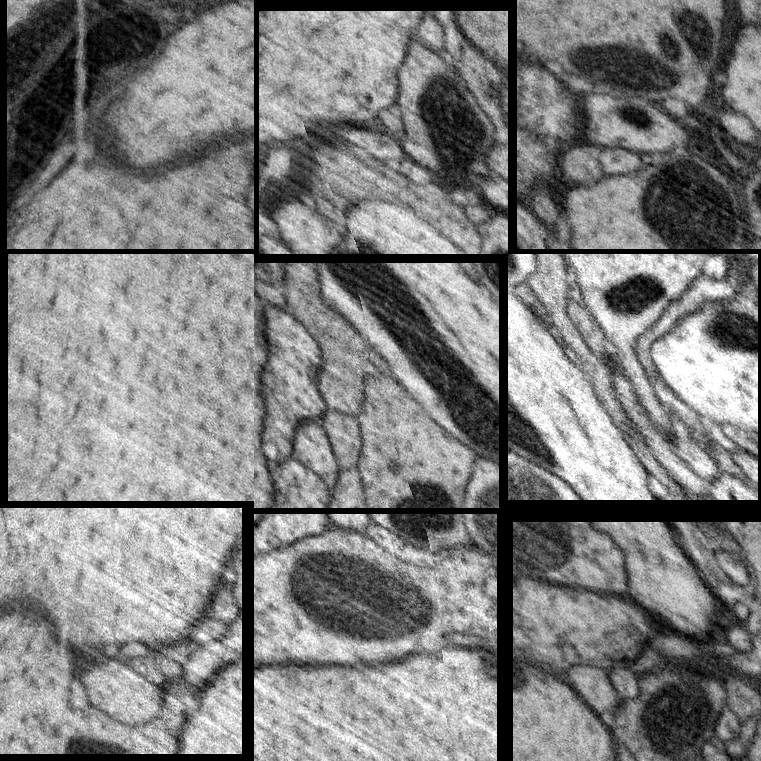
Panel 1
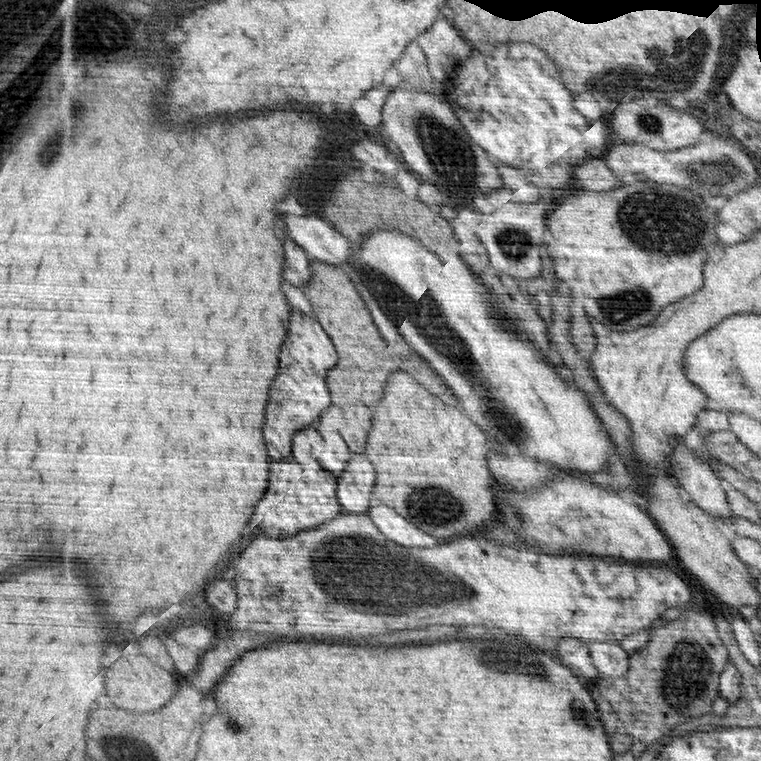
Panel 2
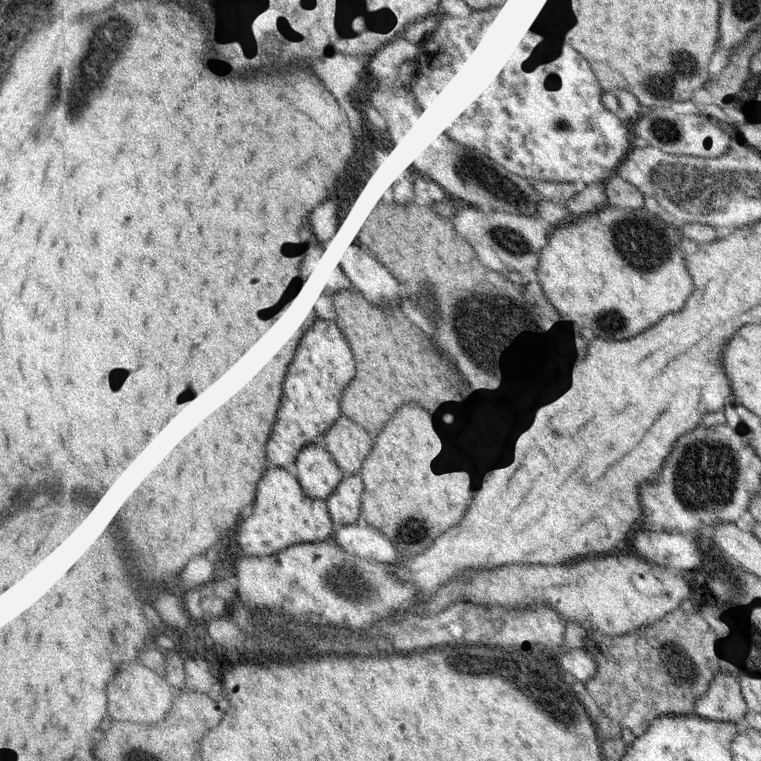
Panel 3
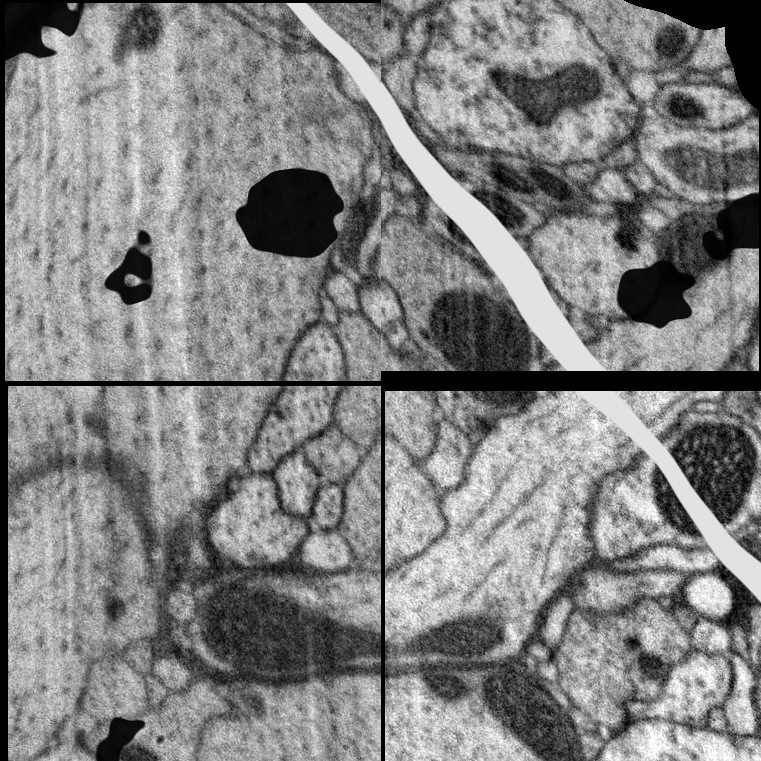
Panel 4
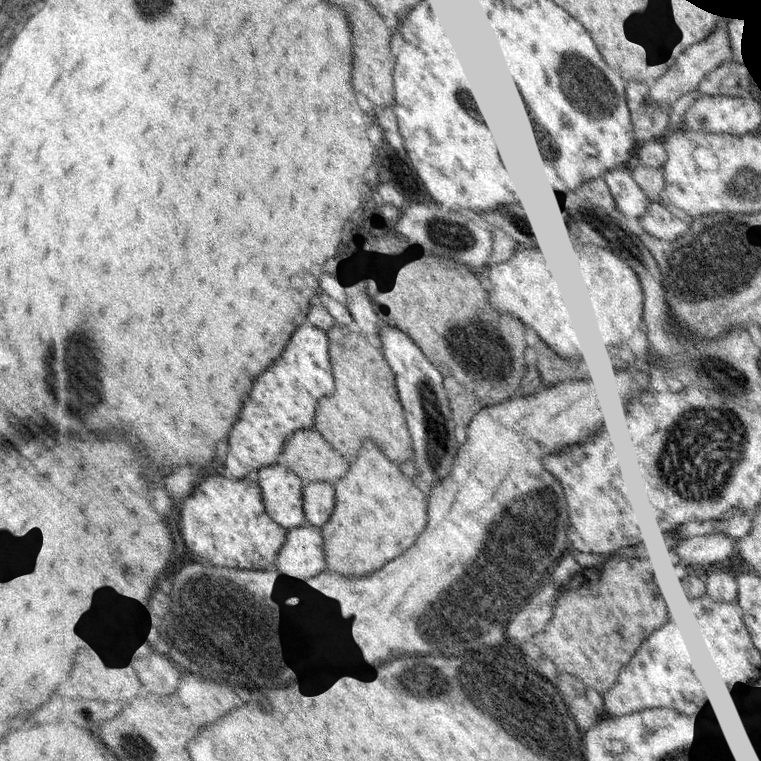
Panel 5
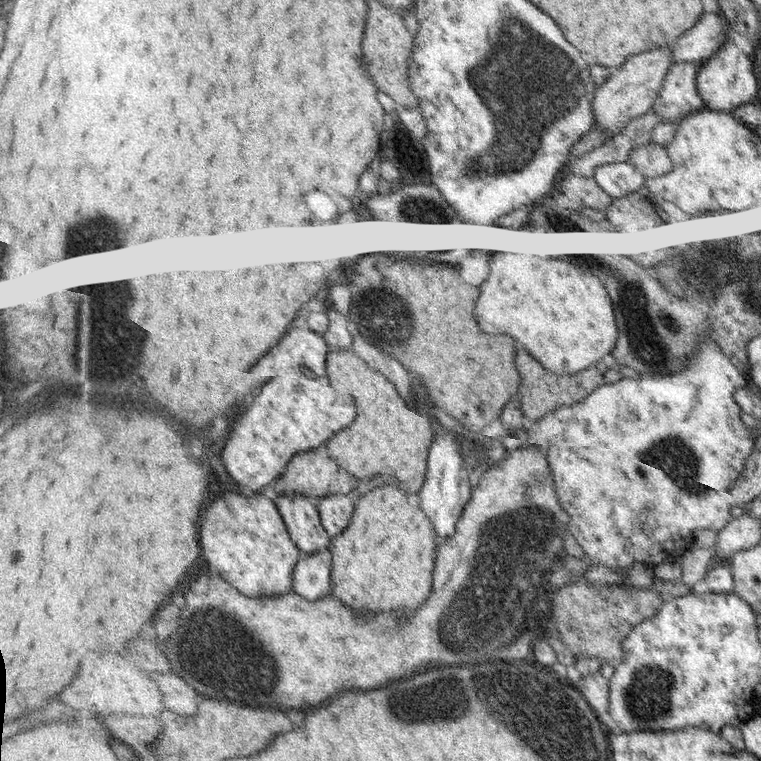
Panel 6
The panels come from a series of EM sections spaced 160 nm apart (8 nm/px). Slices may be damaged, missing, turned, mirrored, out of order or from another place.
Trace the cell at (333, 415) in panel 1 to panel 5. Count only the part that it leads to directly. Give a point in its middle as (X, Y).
(308, 453)

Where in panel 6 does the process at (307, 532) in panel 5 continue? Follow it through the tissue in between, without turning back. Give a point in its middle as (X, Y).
(313, 578)

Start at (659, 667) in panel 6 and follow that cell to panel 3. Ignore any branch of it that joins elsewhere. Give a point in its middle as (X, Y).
(724, 702)

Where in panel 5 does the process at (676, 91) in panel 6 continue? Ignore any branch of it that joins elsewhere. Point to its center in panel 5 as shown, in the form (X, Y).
(732, 79)

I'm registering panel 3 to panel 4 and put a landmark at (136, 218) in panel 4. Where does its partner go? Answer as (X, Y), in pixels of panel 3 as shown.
(129, 202)

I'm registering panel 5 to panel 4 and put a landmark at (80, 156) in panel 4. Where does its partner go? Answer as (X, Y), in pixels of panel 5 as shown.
(68, 156)

